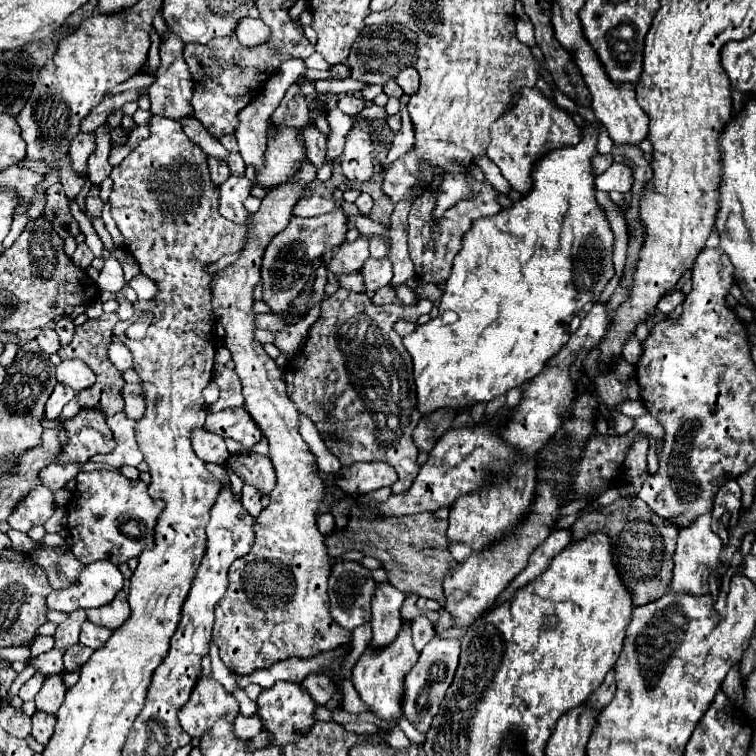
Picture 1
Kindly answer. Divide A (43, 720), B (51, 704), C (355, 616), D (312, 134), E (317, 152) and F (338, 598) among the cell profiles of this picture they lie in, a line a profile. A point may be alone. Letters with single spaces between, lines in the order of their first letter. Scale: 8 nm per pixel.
A
B
C F
D E

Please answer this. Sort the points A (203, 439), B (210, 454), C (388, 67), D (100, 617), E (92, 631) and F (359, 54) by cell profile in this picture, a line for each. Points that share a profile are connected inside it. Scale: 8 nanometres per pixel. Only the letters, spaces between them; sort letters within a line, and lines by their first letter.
A B
C F
D
E

